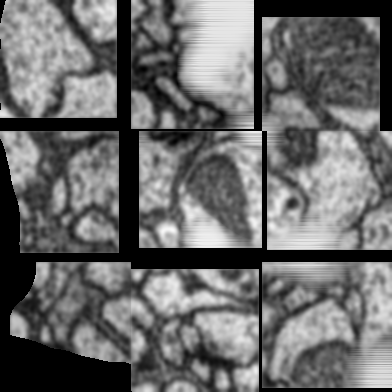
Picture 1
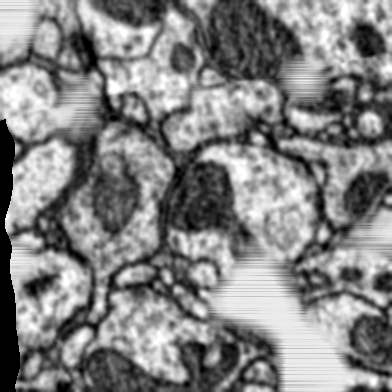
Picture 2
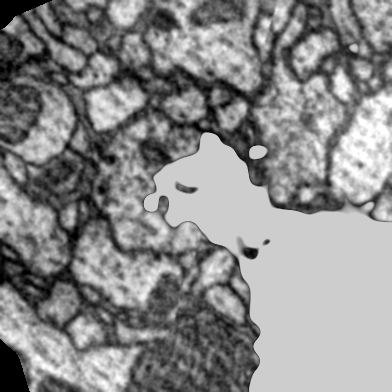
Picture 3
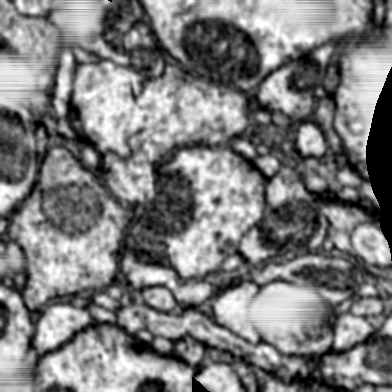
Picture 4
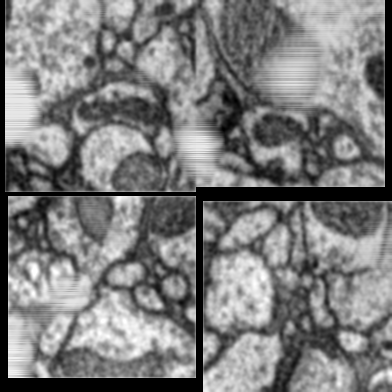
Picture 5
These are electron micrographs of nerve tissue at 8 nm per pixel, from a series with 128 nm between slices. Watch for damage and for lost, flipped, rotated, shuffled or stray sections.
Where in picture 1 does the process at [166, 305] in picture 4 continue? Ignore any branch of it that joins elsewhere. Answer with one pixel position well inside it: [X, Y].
[169, 296]

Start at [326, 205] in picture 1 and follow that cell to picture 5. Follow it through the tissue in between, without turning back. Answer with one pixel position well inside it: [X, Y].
[273, 136]

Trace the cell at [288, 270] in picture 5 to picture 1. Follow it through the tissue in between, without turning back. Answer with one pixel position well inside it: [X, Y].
[143, 43]

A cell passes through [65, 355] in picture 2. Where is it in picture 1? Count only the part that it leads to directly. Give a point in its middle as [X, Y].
[114, 270]

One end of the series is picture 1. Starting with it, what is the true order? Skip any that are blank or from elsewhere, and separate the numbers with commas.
1, 3, 5, 2, 4

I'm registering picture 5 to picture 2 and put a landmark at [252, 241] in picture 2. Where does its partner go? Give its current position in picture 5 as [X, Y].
[33, 66]

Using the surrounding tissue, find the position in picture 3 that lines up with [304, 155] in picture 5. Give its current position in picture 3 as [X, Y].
[117, 303]

